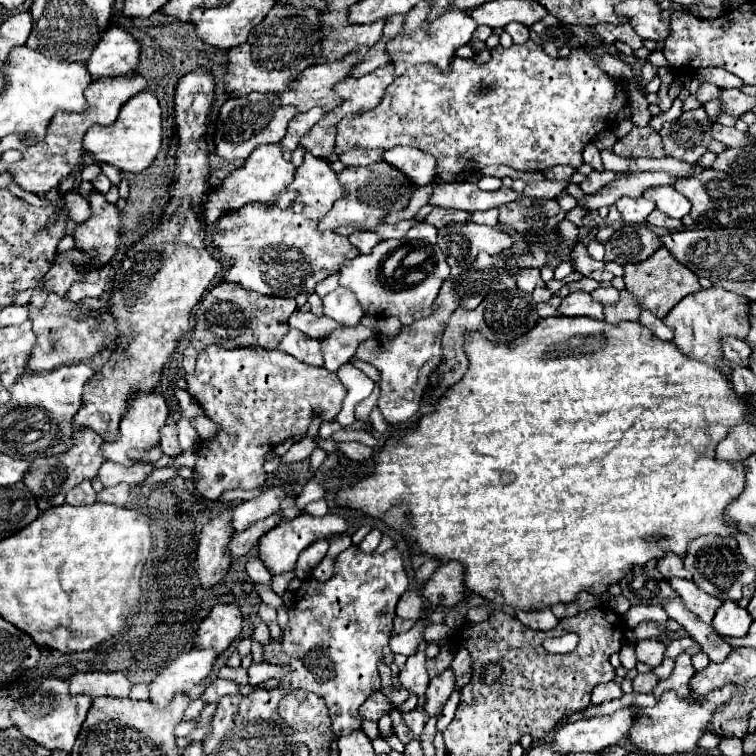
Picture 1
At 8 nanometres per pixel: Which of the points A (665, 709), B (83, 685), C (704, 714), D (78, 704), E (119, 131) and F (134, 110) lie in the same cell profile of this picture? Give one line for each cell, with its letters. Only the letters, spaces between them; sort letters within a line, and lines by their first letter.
A C
B
D
E F

